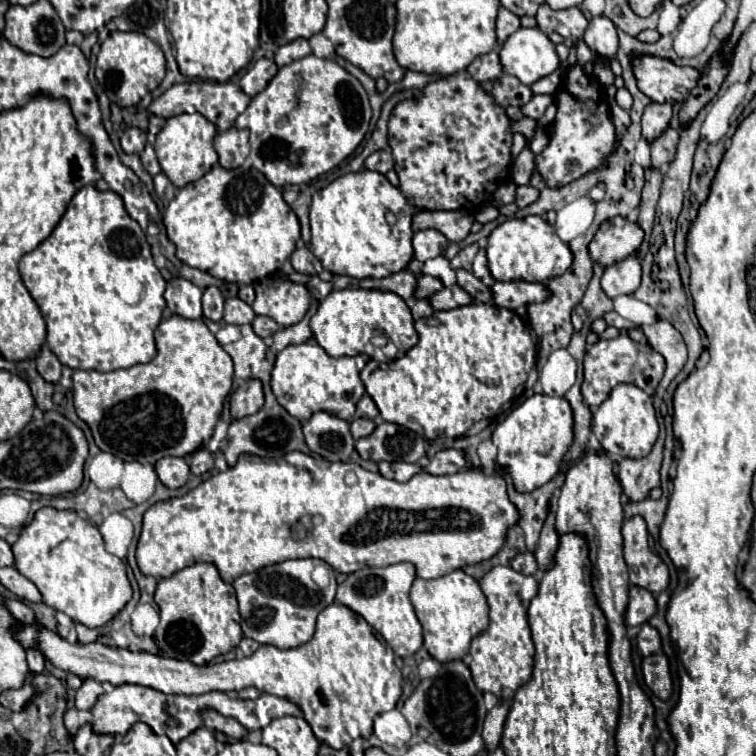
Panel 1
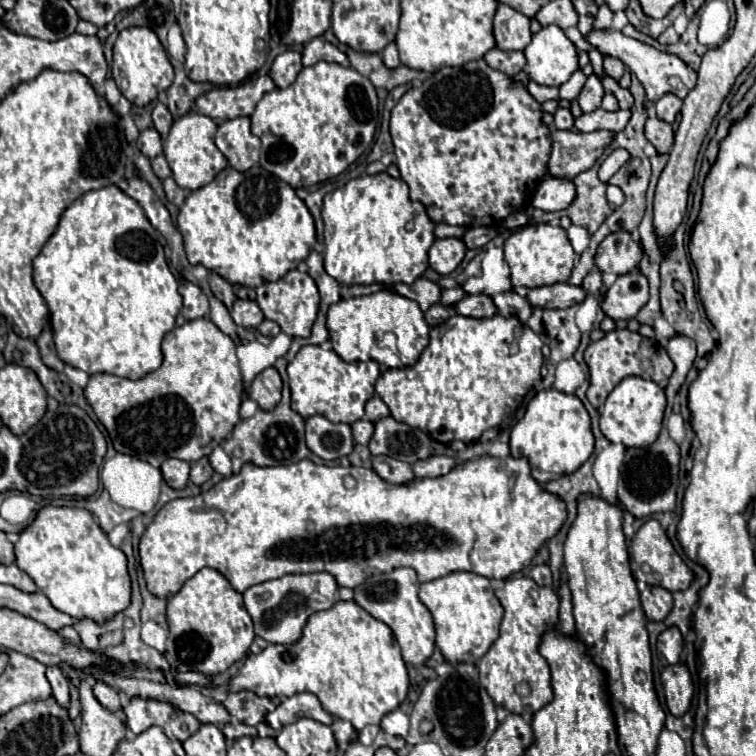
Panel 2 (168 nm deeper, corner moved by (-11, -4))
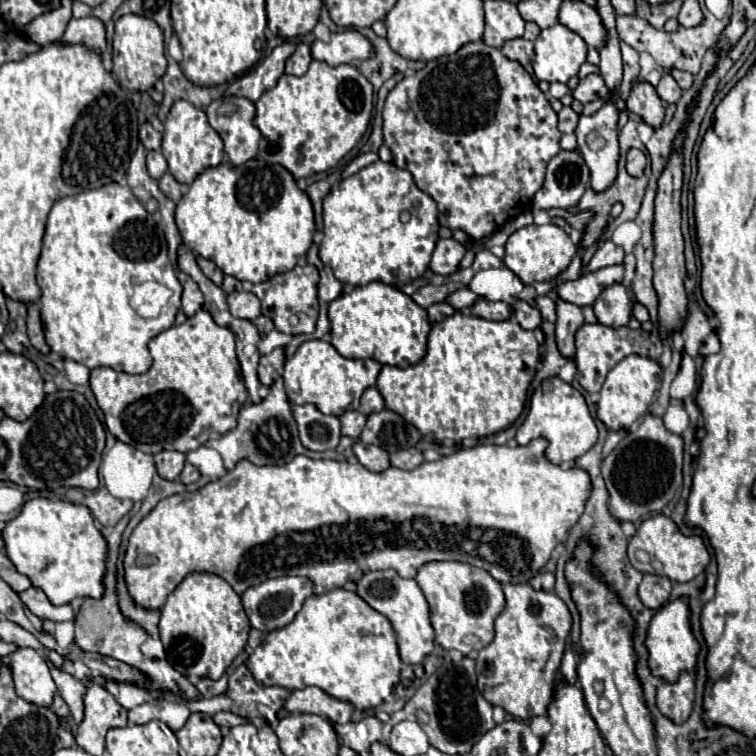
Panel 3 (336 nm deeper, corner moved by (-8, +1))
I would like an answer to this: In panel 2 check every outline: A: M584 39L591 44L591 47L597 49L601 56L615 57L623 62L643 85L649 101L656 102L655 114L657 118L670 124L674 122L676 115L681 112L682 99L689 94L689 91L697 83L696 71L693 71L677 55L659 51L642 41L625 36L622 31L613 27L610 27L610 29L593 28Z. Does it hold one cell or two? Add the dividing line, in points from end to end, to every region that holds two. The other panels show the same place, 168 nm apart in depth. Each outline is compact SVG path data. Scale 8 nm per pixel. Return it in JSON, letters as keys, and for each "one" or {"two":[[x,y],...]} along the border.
{"A":{"two":[[681,100],[673,92],[667,92],[656,102]]}}

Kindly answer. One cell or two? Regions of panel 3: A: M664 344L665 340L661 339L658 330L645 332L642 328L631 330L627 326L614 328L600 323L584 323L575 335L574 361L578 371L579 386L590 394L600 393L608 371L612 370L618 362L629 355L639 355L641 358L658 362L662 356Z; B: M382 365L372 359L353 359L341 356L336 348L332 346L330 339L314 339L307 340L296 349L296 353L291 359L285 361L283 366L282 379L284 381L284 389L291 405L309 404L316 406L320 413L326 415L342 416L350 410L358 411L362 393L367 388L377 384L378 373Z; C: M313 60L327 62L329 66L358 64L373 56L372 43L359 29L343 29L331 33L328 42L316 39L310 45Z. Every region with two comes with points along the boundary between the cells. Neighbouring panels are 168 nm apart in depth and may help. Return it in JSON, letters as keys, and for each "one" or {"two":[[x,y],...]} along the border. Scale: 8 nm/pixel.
{"A":"one","B":"one","C":"one"}

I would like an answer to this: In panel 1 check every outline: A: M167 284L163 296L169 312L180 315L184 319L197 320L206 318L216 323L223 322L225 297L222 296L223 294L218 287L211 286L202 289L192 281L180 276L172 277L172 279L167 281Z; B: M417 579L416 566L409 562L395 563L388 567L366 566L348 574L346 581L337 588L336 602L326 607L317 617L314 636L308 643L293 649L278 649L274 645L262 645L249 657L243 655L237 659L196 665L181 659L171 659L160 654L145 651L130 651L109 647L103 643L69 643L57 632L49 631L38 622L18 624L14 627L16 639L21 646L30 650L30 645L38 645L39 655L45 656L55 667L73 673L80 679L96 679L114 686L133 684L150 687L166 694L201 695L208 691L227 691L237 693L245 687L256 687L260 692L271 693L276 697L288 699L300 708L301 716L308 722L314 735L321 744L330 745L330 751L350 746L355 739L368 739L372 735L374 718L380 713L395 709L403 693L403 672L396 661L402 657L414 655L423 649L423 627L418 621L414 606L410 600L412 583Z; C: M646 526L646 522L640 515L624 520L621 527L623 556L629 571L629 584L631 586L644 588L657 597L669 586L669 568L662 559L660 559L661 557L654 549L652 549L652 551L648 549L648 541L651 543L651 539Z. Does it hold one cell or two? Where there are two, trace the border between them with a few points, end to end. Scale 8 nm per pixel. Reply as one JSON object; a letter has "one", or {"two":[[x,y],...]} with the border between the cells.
{"A":{"two":[[203,289],[201,296],[203,318]]},"B":{"two":[[336,602],[347,606],[357,613],[393,650],[398,659]]},"C":"one"}

